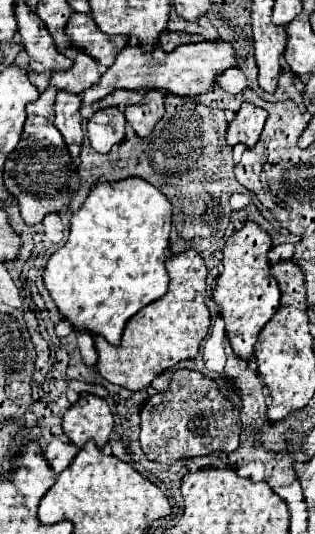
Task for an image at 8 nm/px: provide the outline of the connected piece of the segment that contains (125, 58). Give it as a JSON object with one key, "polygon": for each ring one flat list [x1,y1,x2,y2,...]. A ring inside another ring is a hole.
{"polygon":[[203,41,195,45,175,47,169,53,165,53,159,45,151,53,145,53,141,47,125,47,117,55,117,61,107,69,107,73,93,87,89,87,81,95,81,99,83,99,83,105,91,105,117,89,131,89,131,91,161,89,165,93,173,93,181,97,195,97,195,95,207,93,215,85,215,77,225,69,233,67,235,61,237,61,235,49,231,43]]}

